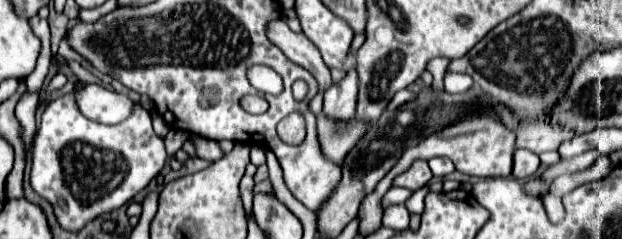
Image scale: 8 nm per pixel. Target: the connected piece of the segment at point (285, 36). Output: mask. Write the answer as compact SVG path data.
M275 20L275 24L271 24L271 28L267 30L267 36L273 44L277 44L283 50L283 54L291 62L303 66L315 76L319 92L325 92L333 86L329 68L323 64L319 50L315 48L315 44L311 44L311 40L305 34L295 34L283 20Z

